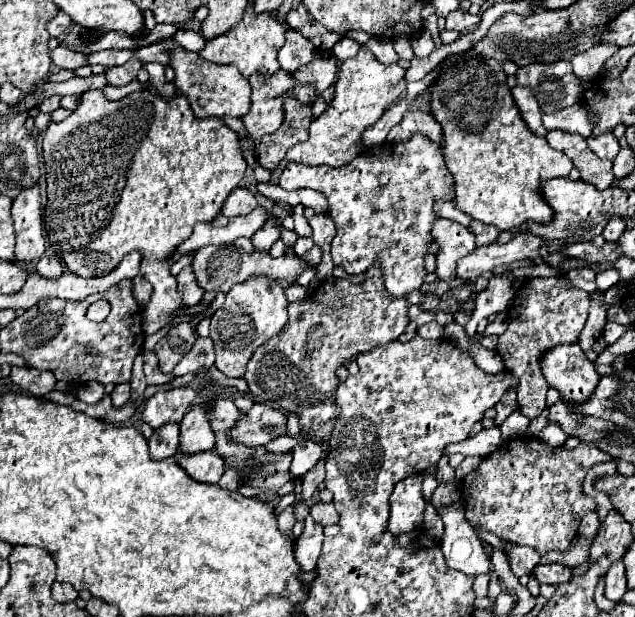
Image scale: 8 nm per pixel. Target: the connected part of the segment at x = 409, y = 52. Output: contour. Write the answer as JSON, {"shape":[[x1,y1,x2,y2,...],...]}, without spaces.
{"shape":[[409,38,396,40,394,49,401,59,411,61,415,57]]}

